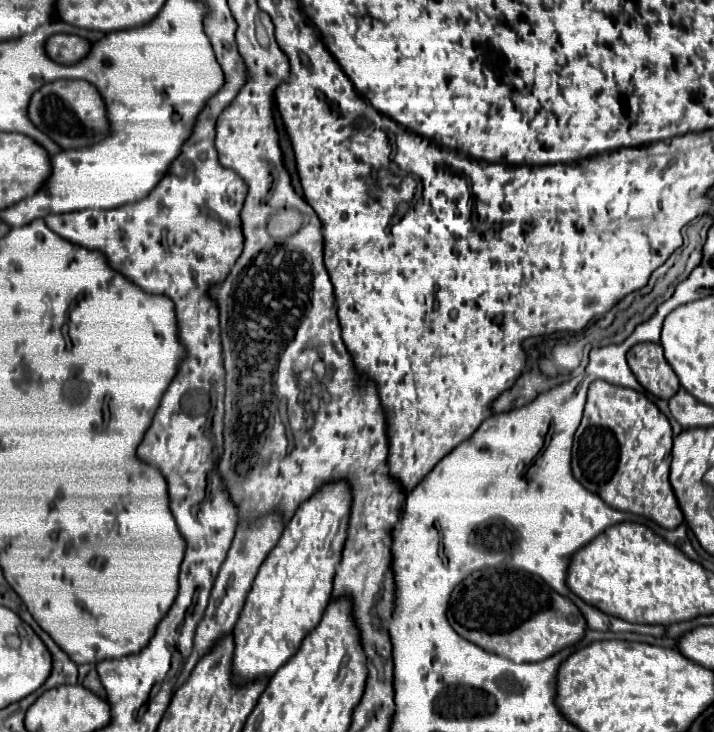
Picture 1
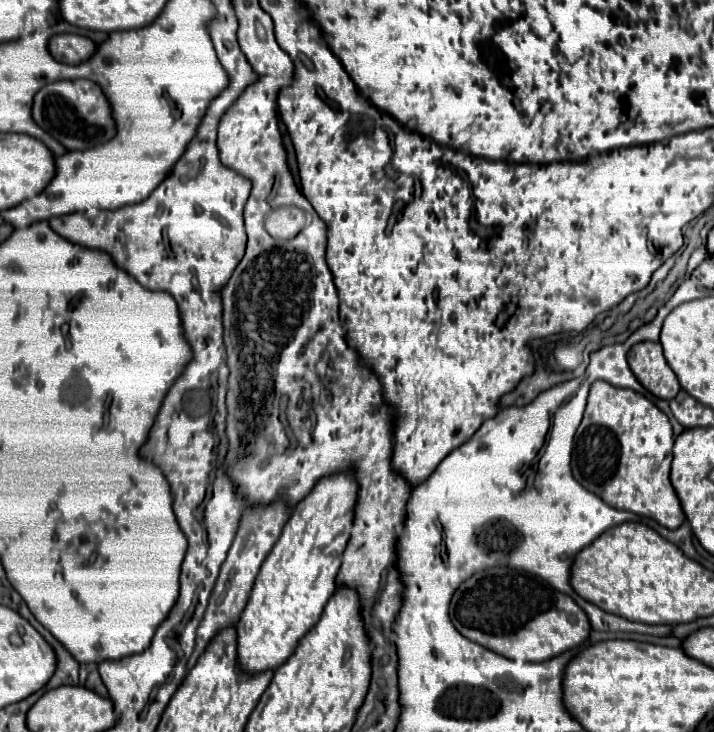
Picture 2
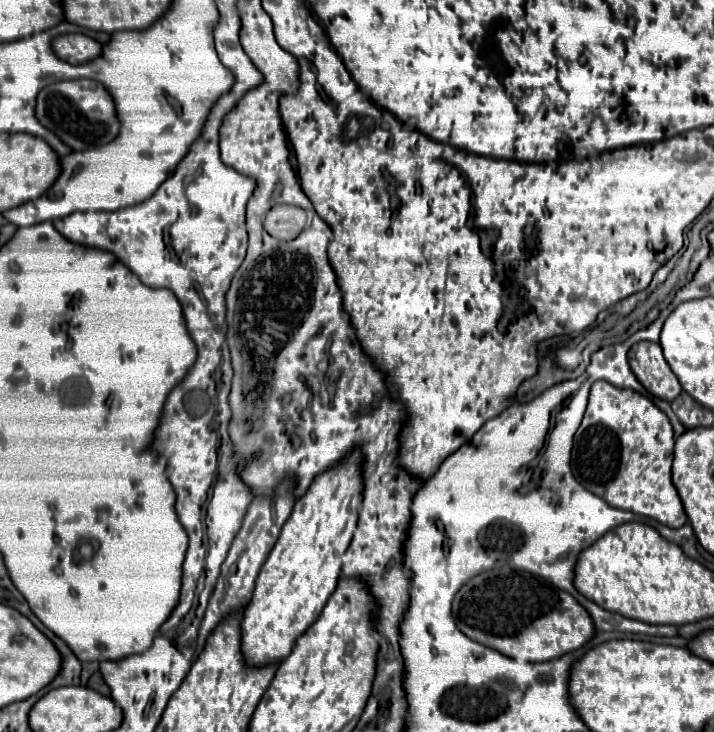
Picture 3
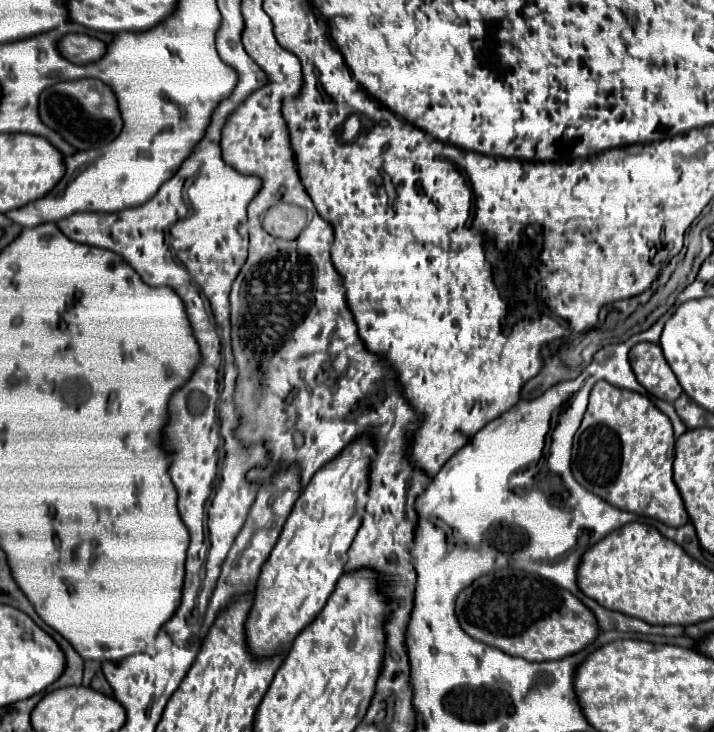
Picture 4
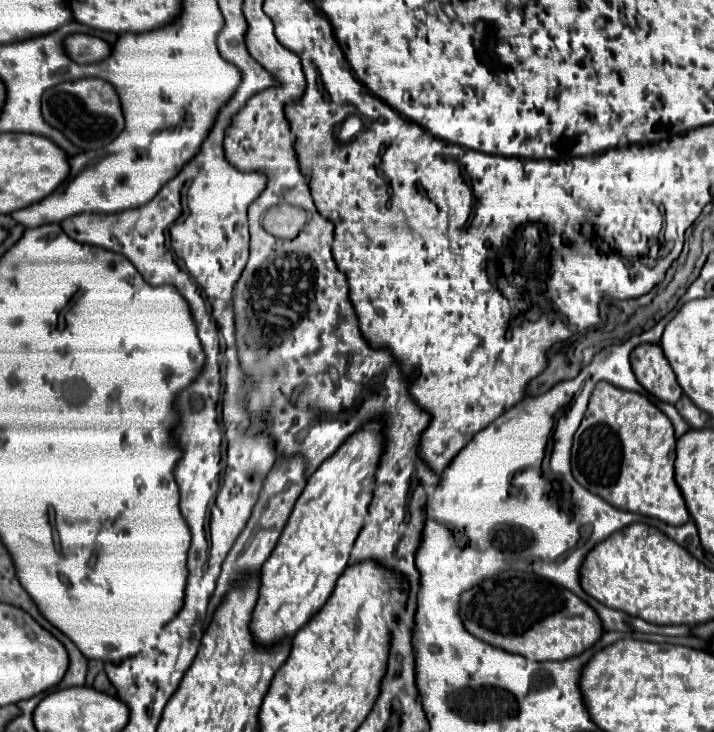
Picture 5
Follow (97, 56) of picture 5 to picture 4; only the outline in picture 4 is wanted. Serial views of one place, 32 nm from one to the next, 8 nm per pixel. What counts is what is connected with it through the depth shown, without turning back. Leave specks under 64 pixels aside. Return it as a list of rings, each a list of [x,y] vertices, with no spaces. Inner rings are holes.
[[[66,34],[60,42],[60,52],[64,58],[68,58],[74,64],[88,64],[96,62],[104,56],[106,44],[98,38],[92,38],[88,34]]]

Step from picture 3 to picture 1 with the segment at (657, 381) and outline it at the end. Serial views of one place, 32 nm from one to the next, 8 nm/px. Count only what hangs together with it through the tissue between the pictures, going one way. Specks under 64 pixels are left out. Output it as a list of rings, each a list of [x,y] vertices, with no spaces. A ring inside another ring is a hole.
[[[642,342],[632,346],[632,350],[628,350],[628,366],[646,392],[656,398],[670,400],[680,390],[680,382],[674,370],[666,364],[660,344]]]

